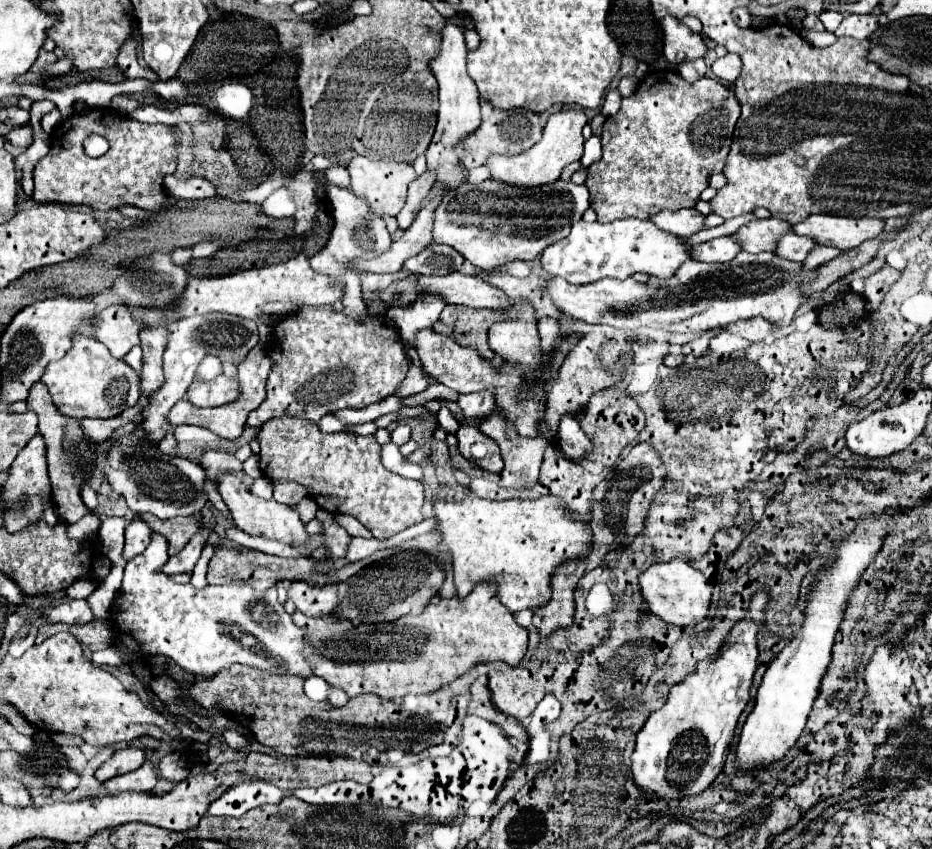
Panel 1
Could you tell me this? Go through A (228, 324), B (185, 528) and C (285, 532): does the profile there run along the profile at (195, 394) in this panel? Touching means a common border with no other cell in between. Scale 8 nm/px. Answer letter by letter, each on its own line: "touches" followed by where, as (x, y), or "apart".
A: touches (188, 388)
B: apart
C: apart

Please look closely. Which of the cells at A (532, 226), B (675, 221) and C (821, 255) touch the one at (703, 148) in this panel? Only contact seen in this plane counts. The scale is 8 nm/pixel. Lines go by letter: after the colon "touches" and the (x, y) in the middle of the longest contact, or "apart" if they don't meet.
A: touches (588, 193)
B: touches (671, 210)
C: apart

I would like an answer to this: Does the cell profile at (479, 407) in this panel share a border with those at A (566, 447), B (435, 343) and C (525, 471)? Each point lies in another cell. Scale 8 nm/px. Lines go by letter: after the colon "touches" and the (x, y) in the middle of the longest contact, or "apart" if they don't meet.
A: apart
B: touches (482, 390)
C: touches (486, 418)

